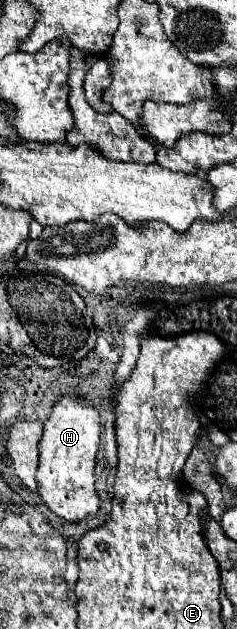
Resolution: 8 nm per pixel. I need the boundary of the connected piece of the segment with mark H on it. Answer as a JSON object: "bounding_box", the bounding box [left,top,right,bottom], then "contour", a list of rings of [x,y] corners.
{"bounding_box":[39,393,99,523],"contour":[[[79,393],[59,395],[53,403],[53,411],[45,421],[45,433],[41,439],[39,453],[39,495],[43,503],[63,517],[65,521],[77,523],[99,509],[99,497],[95,491],[95,457],[99,449],[99,411],[95,403]]]}

